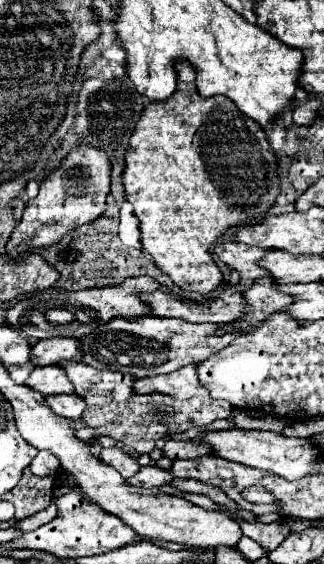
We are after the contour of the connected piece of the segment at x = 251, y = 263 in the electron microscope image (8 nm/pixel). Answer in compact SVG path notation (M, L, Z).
M219 243L213 247L213 253L217 253L217 257L231 269L241 273L239 279L239 289L245 291L251 287L251 283L259 277L265 277L267 273L263 273L263 269L259 269L257 261L259 257L263 257L263 249L255 249L243 243Z

